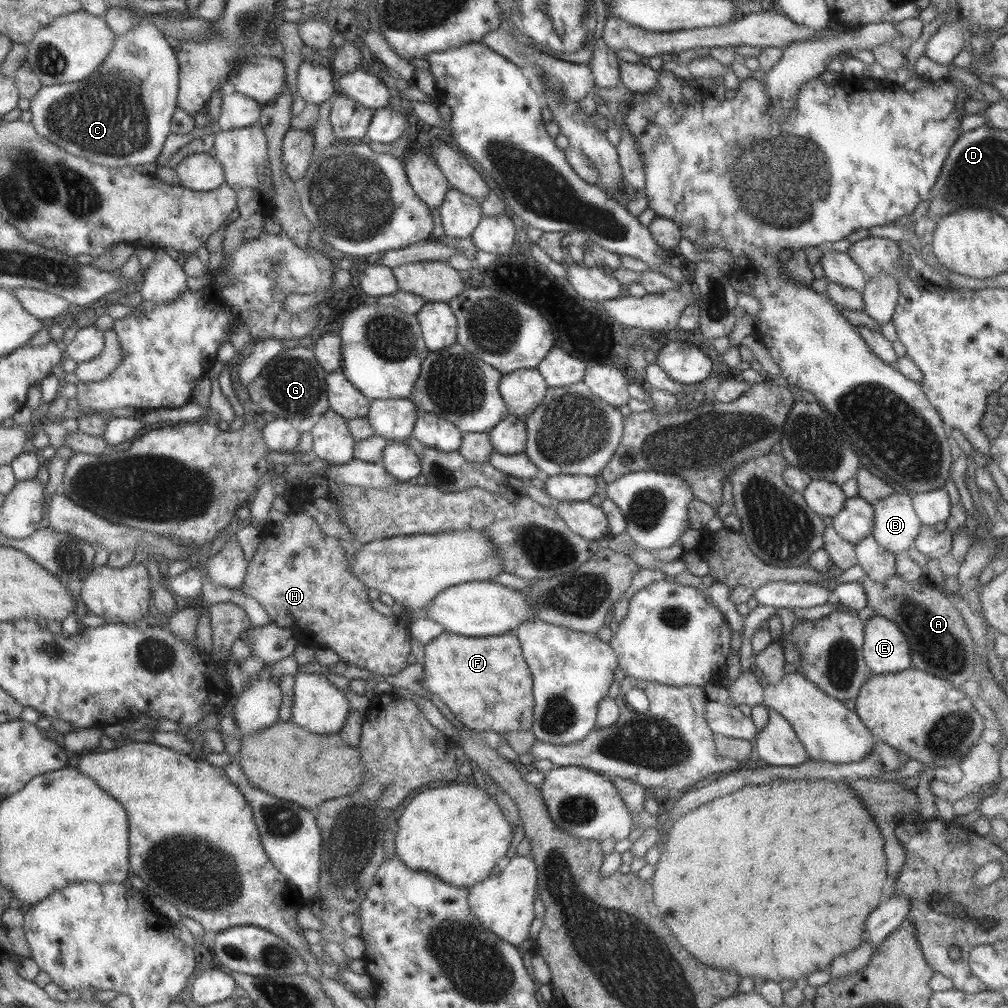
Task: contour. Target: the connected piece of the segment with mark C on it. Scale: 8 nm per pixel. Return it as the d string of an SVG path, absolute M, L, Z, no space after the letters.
M139 23L125 34L114 35L109 54L84 83L41 85L28 109L36 133L72 156L103 167L155 162L170 133L178 91L178 62L165 38L154 24Z

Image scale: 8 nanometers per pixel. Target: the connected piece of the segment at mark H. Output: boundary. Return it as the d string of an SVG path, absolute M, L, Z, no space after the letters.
M293 484L292 496L288 497L293 504L286 513L287 517L281 522L268 522L262 527L259 547L248 562L246 575L238 590L256 600L265 609L271 623L288 628L299 645L310 649L325 646L335 652L341 661L354 664L358 669L383 675L385 678L395 676L405 668L410 654L408 627L399 616L385 616L373 610L372 602L366 595L367 588L351 576L338 540L321 532L316 522L305 514L304 504L309 497L308 485Z

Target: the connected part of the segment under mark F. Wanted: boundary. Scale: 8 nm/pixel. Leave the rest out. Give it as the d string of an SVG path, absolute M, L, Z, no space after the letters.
M514 630L505 635L465 637L443 631L425 644L423 681L467 729L506 733L530 730L533 722L532 677Z

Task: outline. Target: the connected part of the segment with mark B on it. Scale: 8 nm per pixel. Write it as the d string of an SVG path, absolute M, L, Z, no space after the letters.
M891 493L872 504L874 508L873 528L871 535L879 546L882 546L887 552L893 555L907 552L909 546L914 544L915 537L920 531L920 520L912 507L912 494Z

